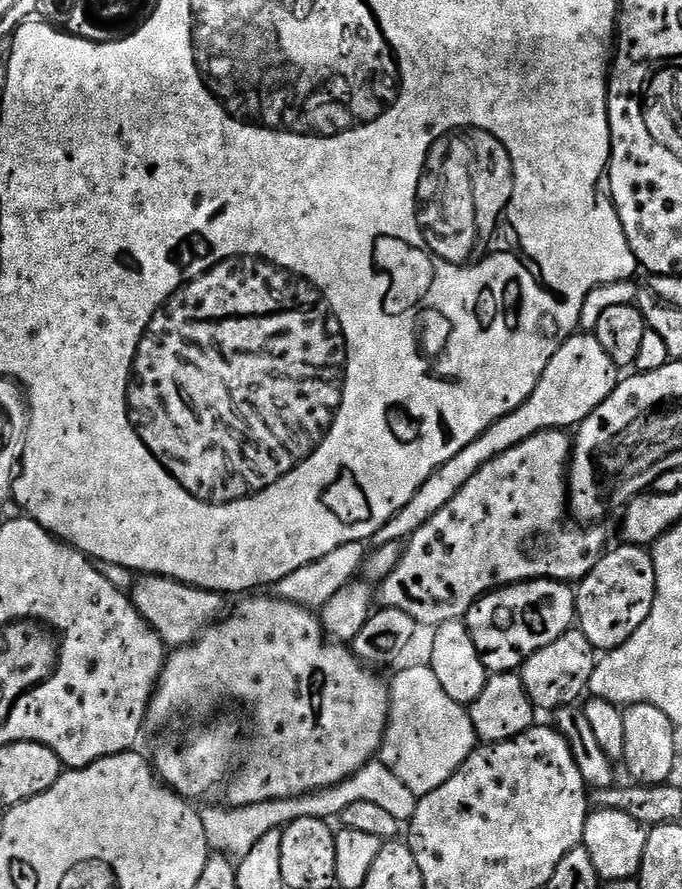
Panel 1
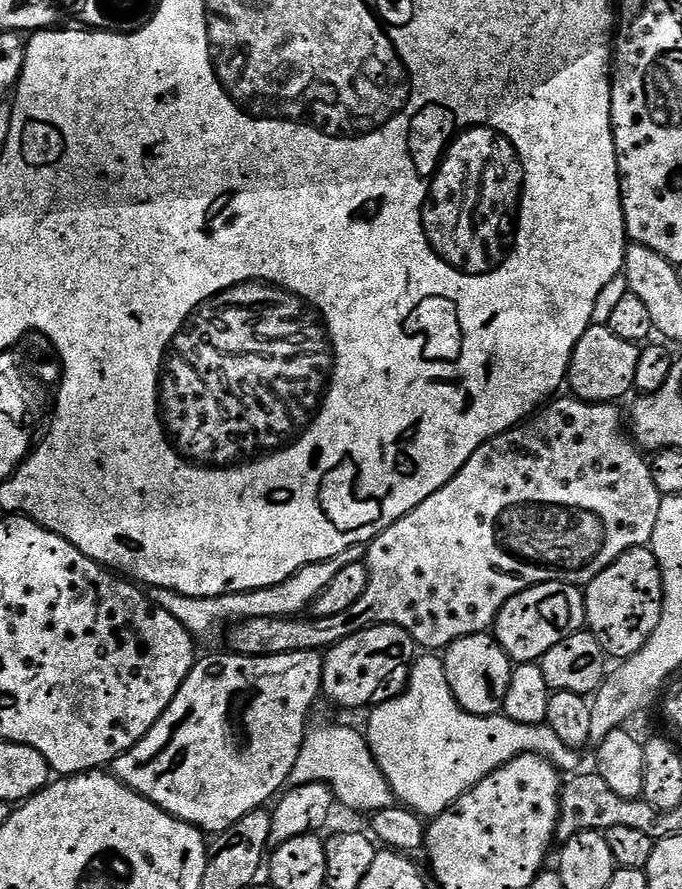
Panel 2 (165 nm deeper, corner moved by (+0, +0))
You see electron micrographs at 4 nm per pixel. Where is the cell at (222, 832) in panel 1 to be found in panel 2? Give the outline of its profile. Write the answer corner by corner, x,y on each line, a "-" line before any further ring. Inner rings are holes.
320,724
309,727
301,746
301,753
298,754
297,764
293,772
289,774
287,783
293,788
306,786
307,784
326,784
331,787
332,795
337,801
340,800
348,808
365,814
378,812
382,808
391,808
397,803
392,788
388,785
388,779
382,774
378,762
368,745
368,737
363,731
356,728
347,728
344,724

